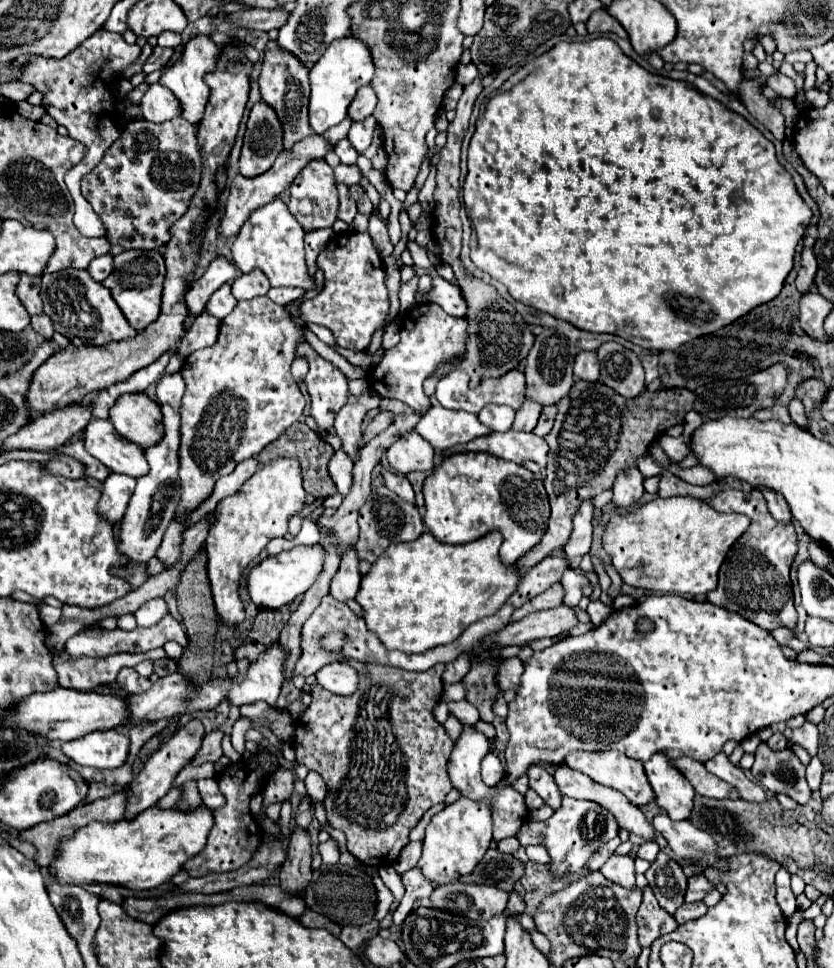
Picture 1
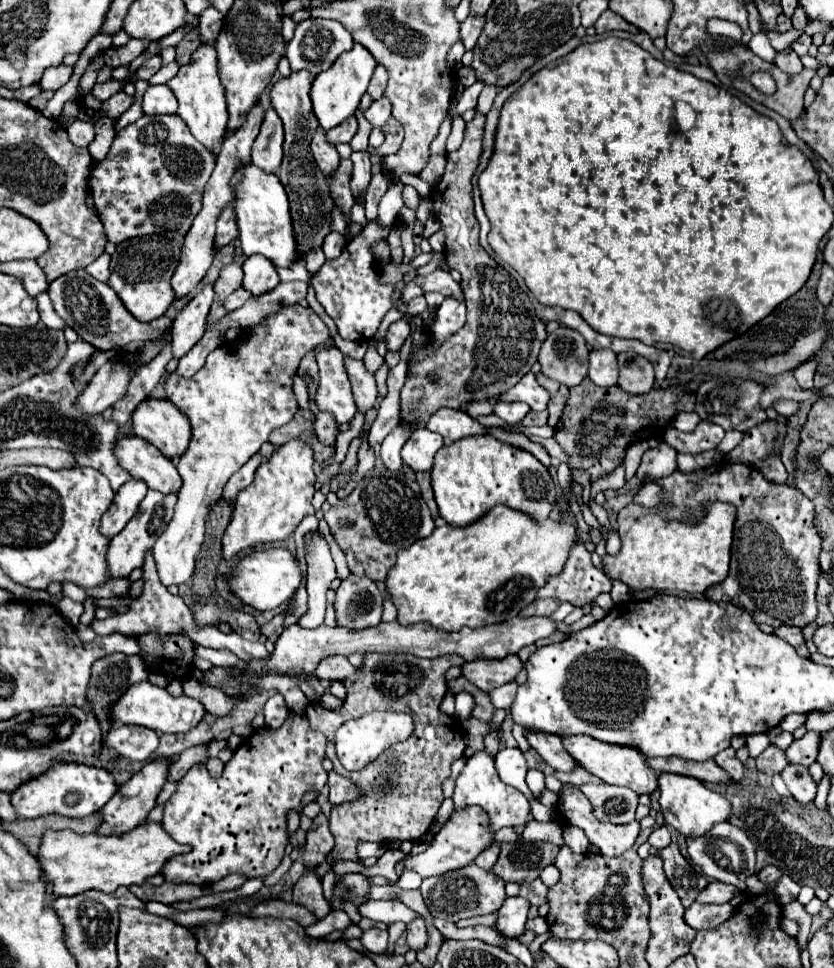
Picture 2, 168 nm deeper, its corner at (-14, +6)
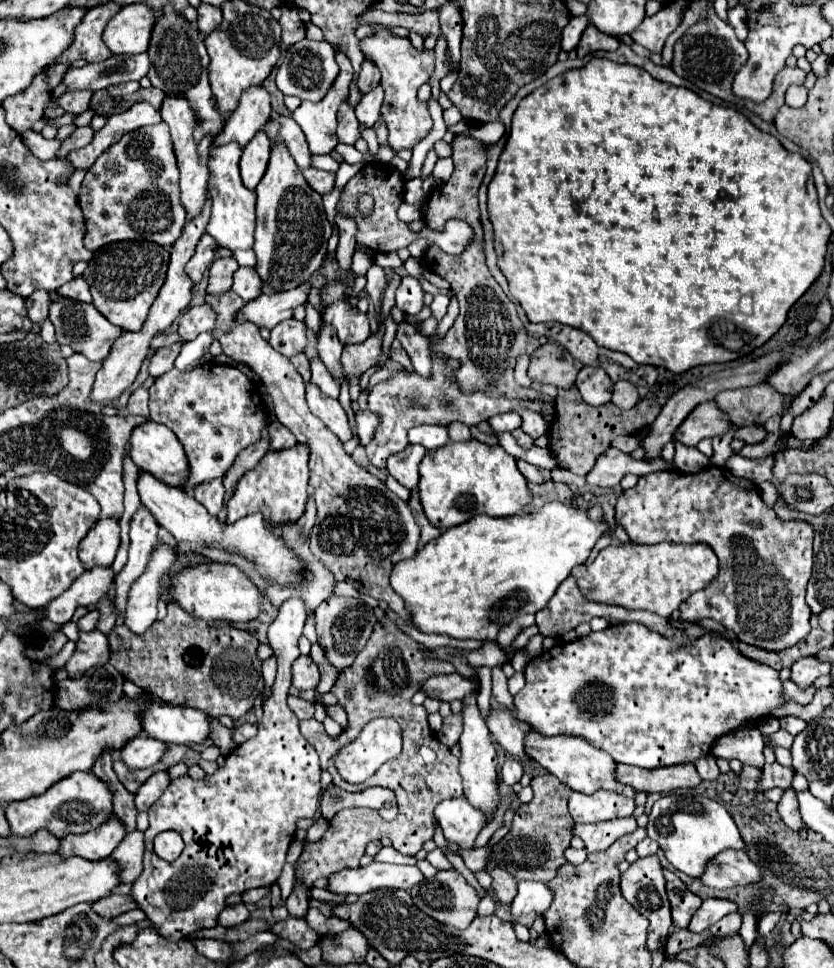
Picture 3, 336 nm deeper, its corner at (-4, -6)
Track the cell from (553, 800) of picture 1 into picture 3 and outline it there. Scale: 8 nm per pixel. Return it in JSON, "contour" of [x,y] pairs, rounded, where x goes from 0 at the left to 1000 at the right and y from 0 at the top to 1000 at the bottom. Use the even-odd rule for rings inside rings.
{"contour":[[[751,844],[751,846],[736,846],[736,848],[727,848],[727,850],[688,850],[686,858],[691,865],[695,865],[700,869],[700,877],[705,881],[715,881],[715,879],[727,879],[729,875],[734,875],[743,865],[758,861],[763,856],[763,846],[760,844]]]}

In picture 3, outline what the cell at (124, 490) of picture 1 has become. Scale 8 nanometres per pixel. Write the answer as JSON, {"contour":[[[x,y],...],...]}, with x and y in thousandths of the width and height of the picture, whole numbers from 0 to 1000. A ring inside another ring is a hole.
{"contour":[[[120,536],[113,540],[110,549],[94,563],[94,573],[103,588],[115,584],[134,584],[144,563],[144,542],[141,536]]]}

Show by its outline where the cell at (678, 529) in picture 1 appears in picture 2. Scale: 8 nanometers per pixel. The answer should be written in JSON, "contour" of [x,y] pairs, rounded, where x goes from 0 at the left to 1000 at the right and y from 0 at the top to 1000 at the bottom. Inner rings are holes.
{"contour":[[[849,520],[847,532],[839,540],[796,538],[787,524],[772,526],[767,522],[751,522],[741,530],[741,553],[746,565],[741,573],[727,573],[722,577],[722,590],[731,598],[748,600],[758,611],[818,611],[844,613],[851,604],[868,600],[873,594],[878,540],[882,536],[882,524],[873,520]]]}

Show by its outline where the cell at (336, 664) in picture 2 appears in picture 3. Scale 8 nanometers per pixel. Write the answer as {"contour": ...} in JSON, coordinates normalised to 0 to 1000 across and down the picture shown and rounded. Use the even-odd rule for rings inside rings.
{"contour":[[[360,677],[353,683],[350,689],[350,708],[357,714],[367,714],[367,712],[379,712],[384,706],[384,691],[381,687],[372,681],[372,677]]]}

